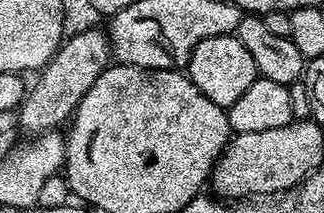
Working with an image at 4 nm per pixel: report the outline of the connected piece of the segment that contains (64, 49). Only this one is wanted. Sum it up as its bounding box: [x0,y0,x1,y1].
[17,27,111,137]

